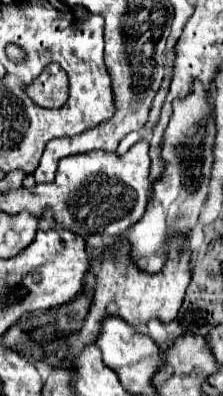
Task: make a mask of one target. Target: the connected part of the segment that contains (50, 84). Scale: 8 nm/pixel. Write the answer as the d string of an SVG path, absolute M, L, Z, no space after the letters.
M56 63L48 65L29 85L27 95L47 109L59 109L67 101L67 73Z

